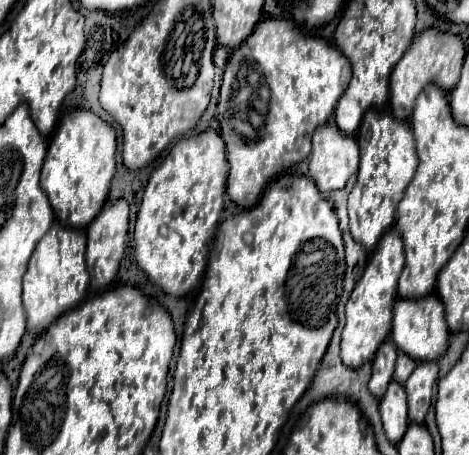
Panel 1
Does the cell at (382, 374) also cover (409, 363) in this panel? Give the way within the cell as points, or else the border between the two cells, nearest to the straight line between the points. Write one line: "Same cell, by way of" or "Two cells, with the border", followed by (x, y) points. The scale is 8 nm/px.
Two cells, with the border (392, 380), (395, 371), (398, 350)

